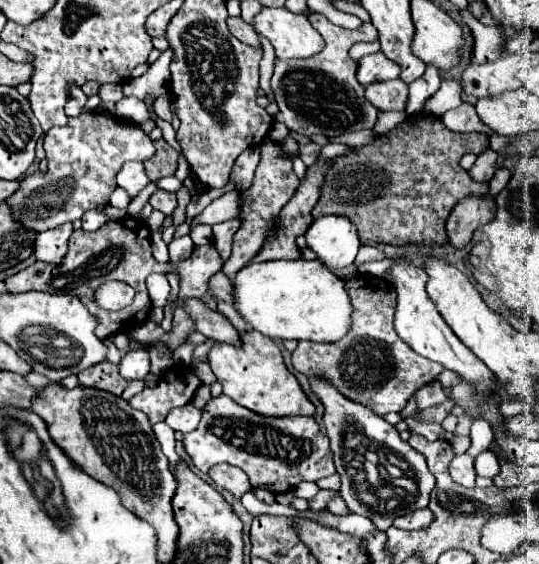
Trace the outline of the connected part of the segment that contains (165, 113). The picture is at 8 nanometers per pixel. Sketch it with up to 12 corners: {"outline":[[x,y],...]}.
{"outline":[[169,95],[155,99],[155,113],[163,119],[171,119]]}

